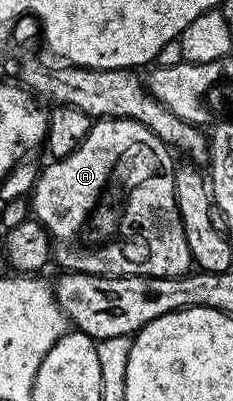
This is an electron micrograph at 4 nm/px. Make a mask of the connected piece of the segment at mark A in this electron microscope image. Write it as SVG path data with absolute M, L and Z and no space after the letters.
M100 119L90 124L88 137L68 157L47 162L38 172L38 179L34 183L33 192L28 203L32 208L33 218L44 225L50 235L50 249L53 262L62 266L63 272L75 271L89 275L147 275L148 277L176 277L187 274L191 270L190 254L188 253L188 240L184 238L184 225L180 221L178 198L174 188L174 173L176 170L175 156L171 148L156 137L150 130L131 119Z

